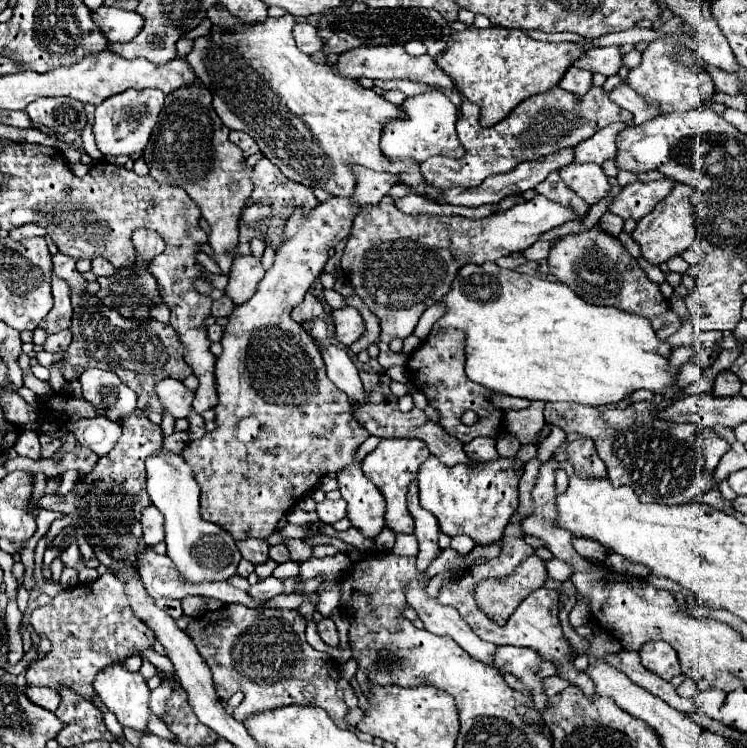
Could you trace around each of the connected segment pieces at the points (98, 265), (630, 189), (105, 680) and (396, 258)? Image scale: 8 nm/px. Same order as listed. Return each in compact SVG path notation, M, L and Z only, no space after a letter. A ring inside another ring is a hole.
M94 257L94 259L92 259L92 273L98 275L98 277L108 277L108 275L114 275L116 269L114 269L114 265L110 265L106 259Z
M662 179L662 181L650 181L650 183L630 183L626 185L608 205L608 211L622 217L622 219L642 219L644 215L648 215L654 205L664 199L668 195L668 191L672 191L672 183L670 179Z
M112 663L96 675L92 687L122 725L146 731L150 689L140 673L130 673L124 663Z
M388 195L378 205L360 211L354 219L340 265L354 293L380 321L380 341L376 343L380 349L378 363L382 367L406 367L406 357L390 351L390 341L412 335L424 309L438 303L450 291L456 273L464 265L482 265L520 253L538 241L542 233L572 219L574 213L568 207L560 207L542 195L506 211L492 213L486 219L406 215L396 209Z

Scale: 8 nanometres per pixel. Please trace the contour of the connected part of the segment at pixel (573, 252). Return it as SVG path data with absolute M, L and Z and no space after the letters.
M600 223L576 235L564 235L554 241L548 253L548 269L558 281L566 283L578 297L592 305L610 305L628 313L638 313L652 321L652 327L660 339L668 339L680 329L680 317L670 309L662 297L658 283L650 281L638 261L630 257L626 247L612 235L608 235Z

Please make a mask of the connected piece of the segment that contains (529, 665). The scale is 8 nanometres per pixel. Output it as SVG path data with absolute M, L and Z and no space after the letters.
M498 647L496 655L492 657L494 667L512 673L518 677L526 687L532 689L532 701L536 711L542 715L548 697L544 695L542 689L542 679L536 675L538 665L542 663L540 657L536 657L536 651L532 649L522 649L522 647Z

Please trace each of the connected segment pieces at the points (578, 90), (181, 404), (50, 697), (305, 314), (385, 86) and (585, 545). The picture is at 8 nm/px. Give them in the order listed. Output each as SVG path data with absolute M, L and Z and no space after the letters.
M568 67L564 77L560 79L558 87L562 87L564 91L570 91L574 95L584 95L592 87L592 73L580 71L578 67Z
M176 379L160 381L156 385L156 395L158 395L160 403L164 405L164 409L168 413L172 413L176 419L188 417L188 413L192 409L194 391L190 391L182 381L176 381Z
M28 687L26 689L26 697L34 703L40 705L48 711L56 711L56 707L60 705L60 695L48 687Z
M306 293L304 301L302 301L302 303L298 303L298 305L296 305L296 309L292 309L291 313L292 319L297 323L302 323L302 321L312 317L324 317L325 315L326 313L324 313L324 309L322 309L320 301L318 301L312 293Z
M398 79L398 80L376 80L374 81L374 85L376 87L380 87L380 89L384 91L388 90L399 90L402 91L406 96L414 96L417 94L426 93L433 89L439 89L437 87L431 87L424 83L410 81L406 79Z
M573 537L572 545L582 557L590 561L602 563L606 559L605 548L596 541Z

